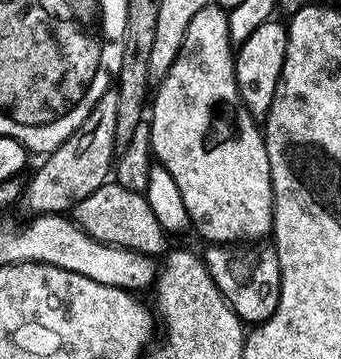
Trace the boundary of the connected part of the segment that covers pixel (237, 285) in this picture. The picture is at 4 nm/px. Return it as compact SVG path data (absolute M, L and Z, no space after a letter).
M215 244L205 254L207 270L213 276L223 299L235 309L235 315L248 327L263 325L277 312L281 300L283 277L279 255L274 249L267 248L254 254L251 248L232 248L227 244Z

